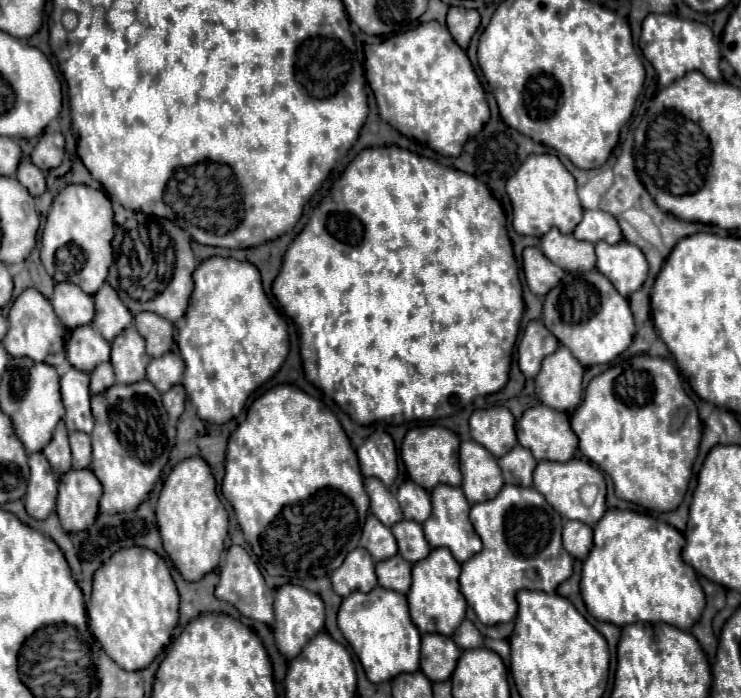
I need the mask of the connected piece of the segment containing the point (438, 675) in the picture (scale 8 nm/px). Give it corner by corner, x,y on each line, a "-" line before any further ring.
424,634
422,636
422,654
420,670
430,682
442,682
452,676
456,660
460,658
460,648
452,638
442,634

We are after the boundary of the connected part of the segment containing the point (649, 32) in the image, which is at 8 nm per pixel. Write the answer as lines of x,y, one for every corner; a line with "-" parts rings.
648,14
642,22
642,34
638,42
644,58
654,66
660,86
668,86
682,78
690,70
702,72
708,80
720,80
720,48
714,42
712,30
706,24
684,20
674,14

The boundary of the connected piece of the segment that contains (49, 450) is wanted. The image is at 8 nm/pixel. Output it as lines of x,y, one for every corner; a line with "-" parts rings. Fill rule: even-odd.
64,422
56,424
54,436
48,442
48,446
42,450
42,454
48,458
52,470
62,476
64,472
68,472
72,468
72,454
70,454
70,446
68,446
68,430
64,426

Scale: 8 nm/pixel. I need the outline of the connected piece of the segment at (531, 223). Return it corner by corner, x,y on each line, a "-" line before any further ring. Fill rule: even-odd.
530,154
516,174
506,182
506,192
512,202
512,226
518,234
540,238
554,226
564,234
572,234
582,218
576,180
554,154

